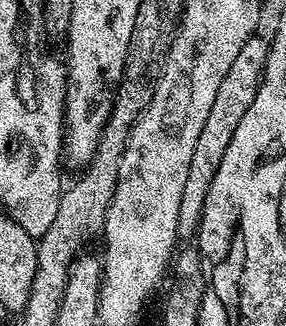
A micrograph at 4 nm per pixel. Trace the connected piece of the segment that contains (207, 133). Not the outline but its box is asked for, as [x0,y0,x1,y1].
[179,36,270,238]

